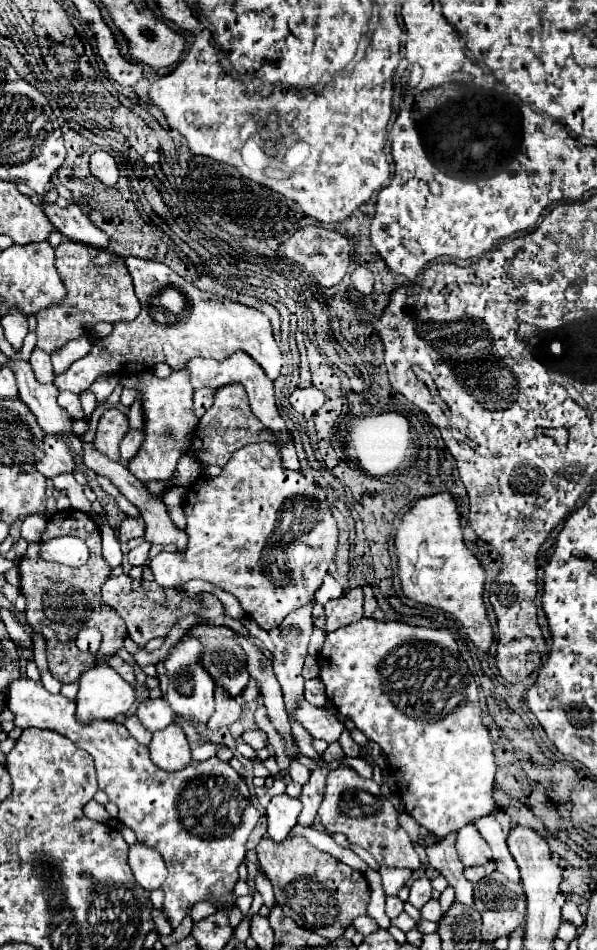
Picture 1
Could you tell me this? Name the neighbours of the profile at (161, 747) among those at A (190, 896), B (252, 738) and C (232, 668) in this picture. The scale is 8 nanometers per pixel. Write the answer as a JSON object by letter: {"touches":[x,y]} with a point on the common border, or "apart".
{"A":{"touches":[160,767]},"B":"apart","C":"apart"}

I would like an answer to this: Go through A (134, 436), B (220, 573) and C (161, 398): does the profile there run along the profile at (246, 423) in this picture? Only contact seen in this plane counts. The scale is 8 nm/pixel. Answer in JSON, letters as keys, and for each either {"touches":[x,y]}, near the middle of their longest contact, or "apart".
{"A":"apart","B":{"touches":[249,443]},"C":{"touches":[196,427]}}

